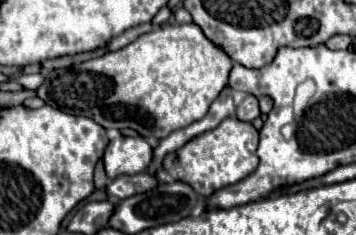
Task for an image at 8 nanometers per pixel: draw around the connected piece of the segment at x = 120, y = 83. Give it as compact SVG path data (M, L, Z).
M163 23L151 33L137 37L133 43L119 51L107 51L101 57L79 63L67 69L53 69L43 73L45 81L35 91L39 99L47 105L67 111L71 115L81 115L95 119L105 129L135 129L145 139L165 139L171 131L183 129L193 121L199 121L209 111L209 105L217 99L221 89L227 85L227 77L233 61L227 53L215 47L195 23L169 25Z

